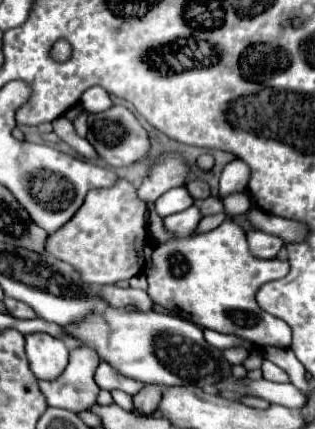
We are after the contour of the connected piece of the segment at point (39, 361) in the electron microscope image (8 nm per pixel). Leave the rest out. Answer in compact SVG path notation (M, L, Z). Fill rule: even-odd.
M47 333L25 335L25 351L31 363L31 371L41 381L53 381L65 371L69 361L69 349L65 341Z

